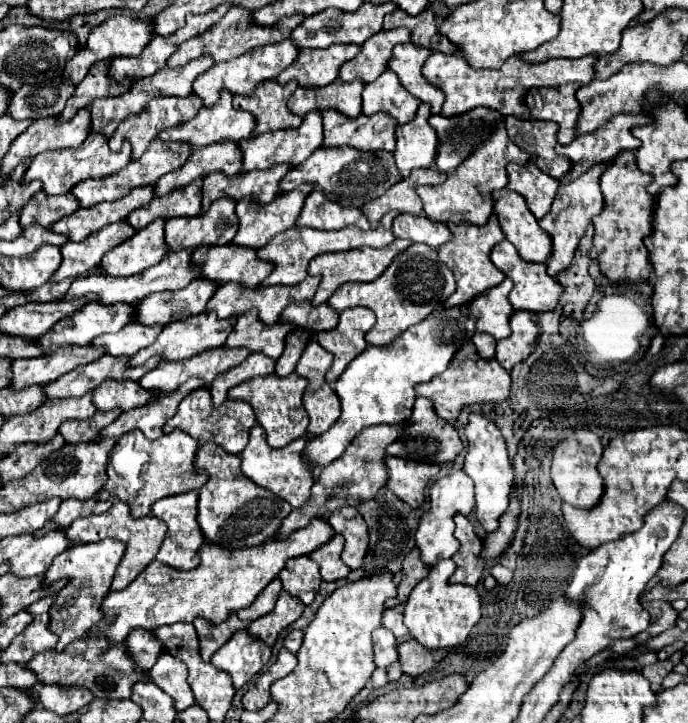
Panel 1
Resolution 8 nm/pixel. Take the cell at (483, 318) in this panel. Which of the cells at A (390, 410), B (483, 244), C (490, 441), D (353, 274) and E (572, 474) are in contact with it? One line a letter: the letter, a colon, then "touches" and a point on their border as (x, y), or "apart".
A: touches (469, 315)
B: touches (482, 292)
C: apart
D: apart
E: apart

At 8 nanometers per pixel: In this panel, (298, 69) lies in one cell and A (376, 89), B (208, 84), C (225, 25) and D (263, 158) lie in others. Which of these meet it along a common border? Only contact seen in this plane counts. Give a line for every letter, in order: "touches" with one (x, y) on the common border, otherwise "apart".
A: apart
B: touches (290, 64)
C: apart
D: apart

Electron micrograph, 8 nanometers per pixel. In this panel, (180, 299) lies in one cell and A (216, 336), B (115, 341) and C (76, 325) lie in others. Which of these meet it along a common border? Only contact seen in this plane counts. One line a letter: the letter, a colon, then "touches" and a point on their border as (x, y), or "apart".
A: touches (197, 313)
B: touches (149, 326)
C: touches (134, 313)

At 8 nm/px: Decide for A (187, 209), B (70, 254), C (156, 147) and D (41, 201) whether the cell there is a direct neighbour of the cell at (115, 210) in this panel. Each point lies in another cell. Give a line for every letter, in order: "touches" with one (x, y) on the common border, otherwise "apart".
A: touches (139, 207)
B: touches (96, 230)
C: touches (117, 199)
D: touches (64, 216)

